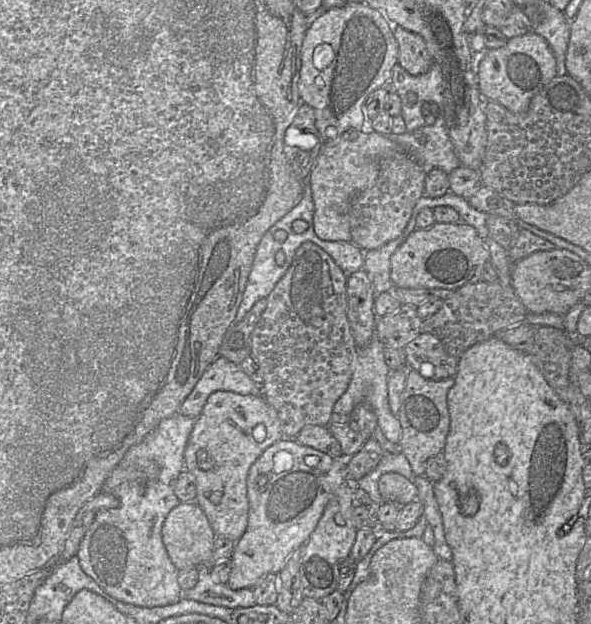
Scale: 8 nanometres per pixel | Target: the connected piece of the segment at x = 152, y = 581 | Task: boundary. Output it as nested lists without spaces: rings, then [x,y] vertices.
[[[178,412],[177,414],[162,420],[158,426],[152,430],[145,438],[139,443],[139,447],[129,451],[124,459],[117,465],[113,470],[109,478],[106,480],[103,486],[103,492],[107,492],[116,496],[120,504],[117,508],[101,510],[95,516],[95,519],[89,529],[87,530],[77,552],[80,566],[82,570],[90,576],[108,595],[111,597],[136,606],[140,607],[158,607],[175,604],[183,598],[183,591],[178,583],[178,570],[172,563],[168,556],[166,548],[162,540],[162,527],[163,524],[171,512],[180,501],[175,494],[175,485],[177,483],[179,475],[186,470],[185,469],[185,450],[188,444],[190,434],[193,430],[195,418],[185,416]]]

